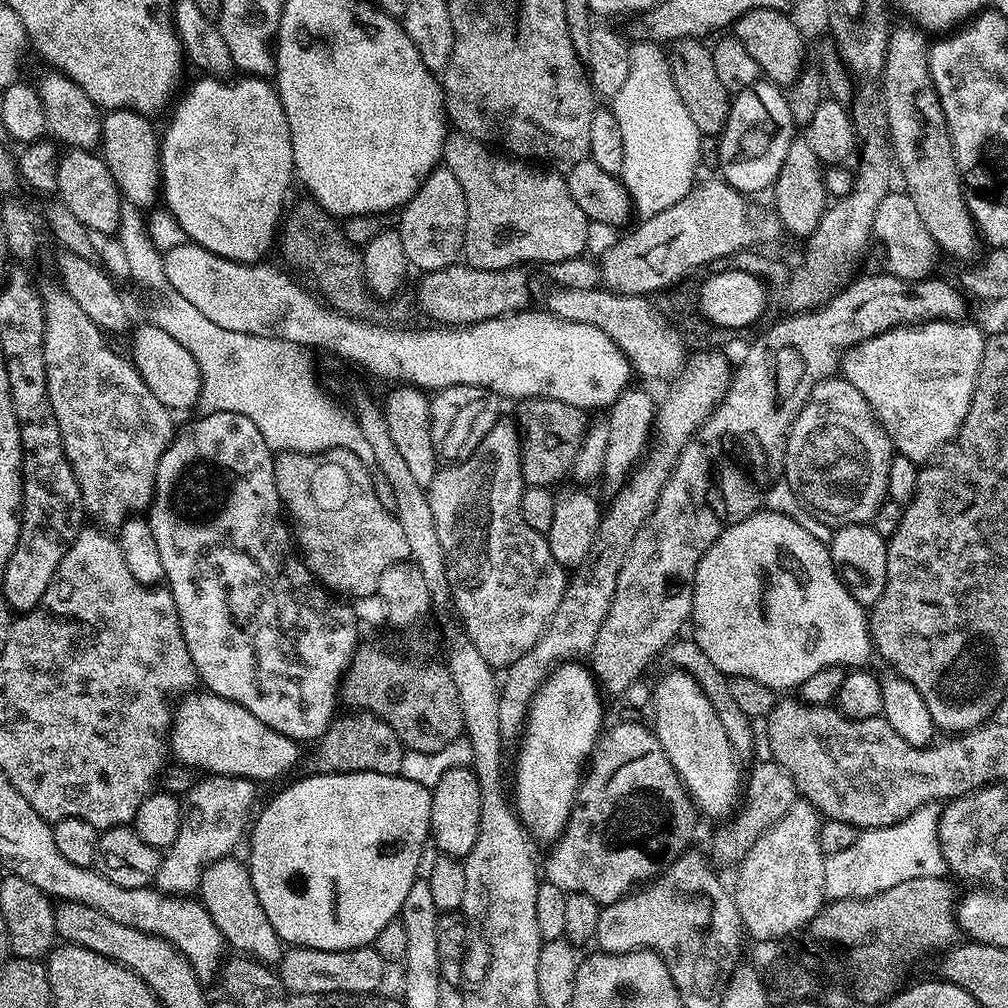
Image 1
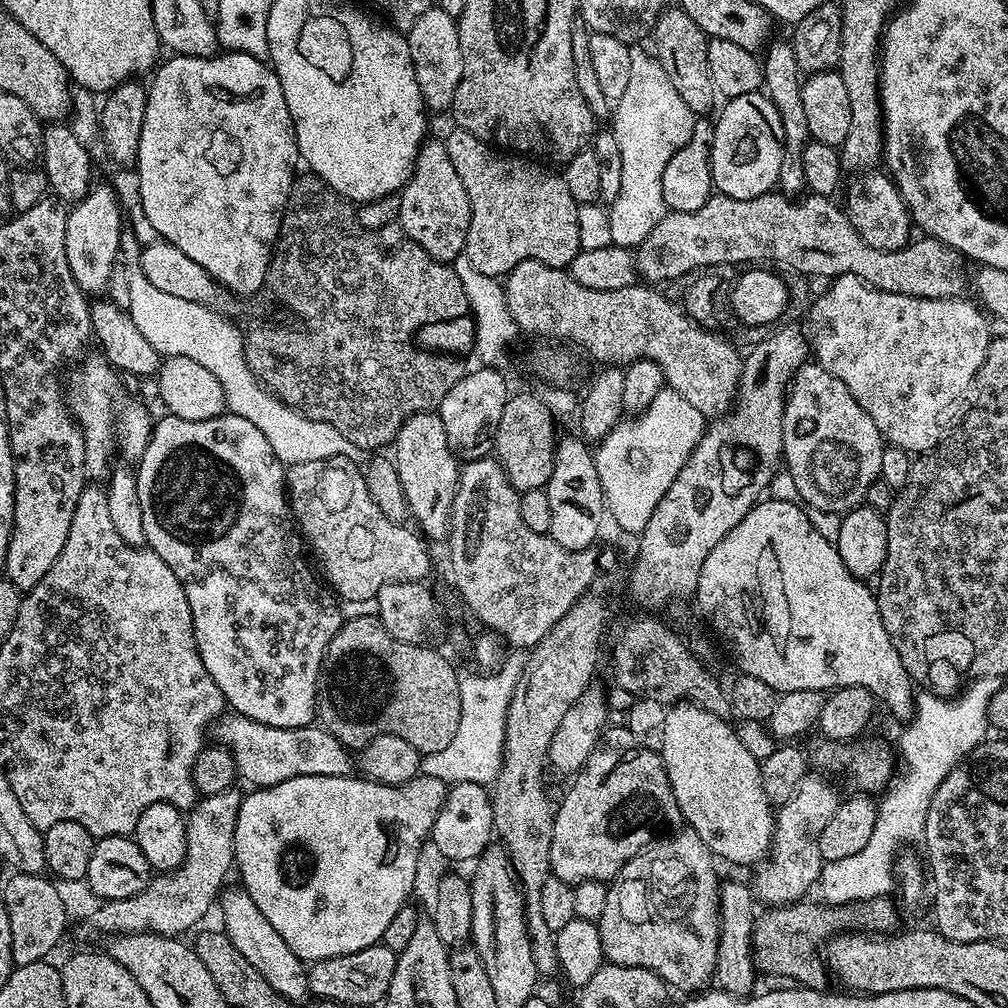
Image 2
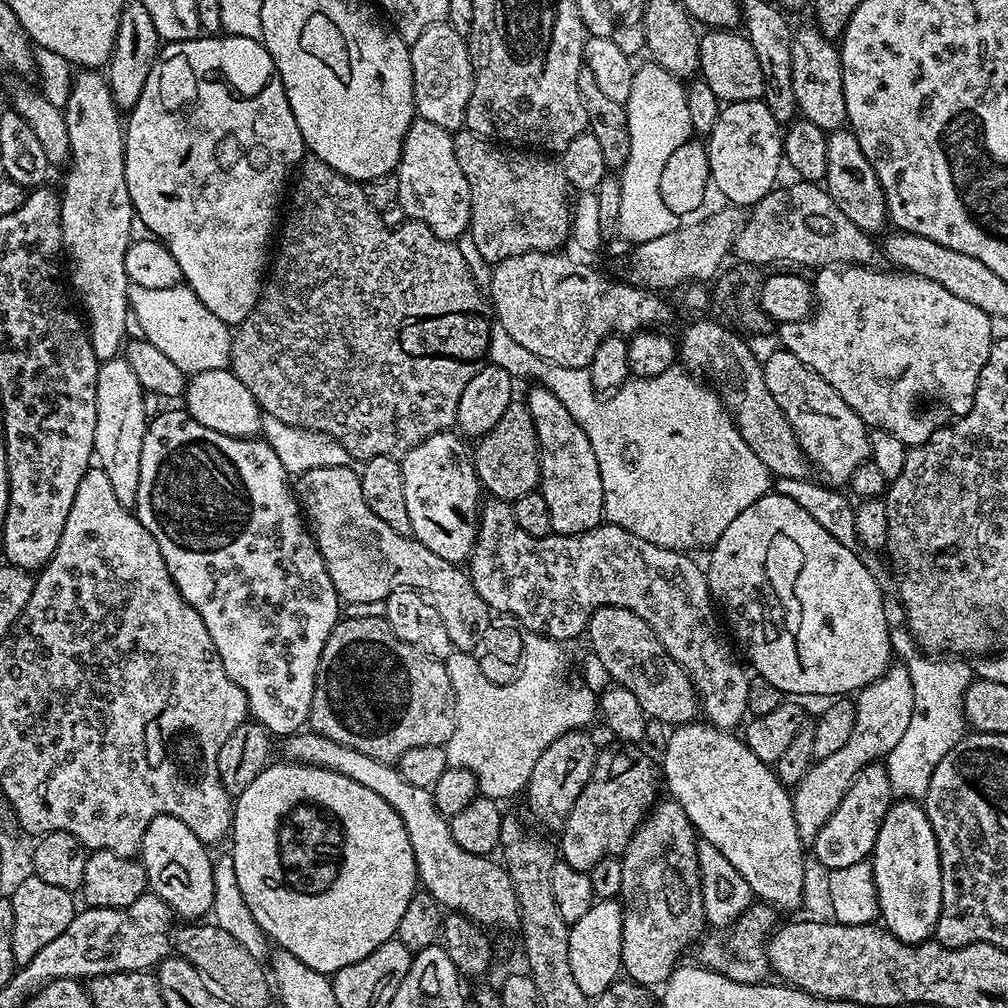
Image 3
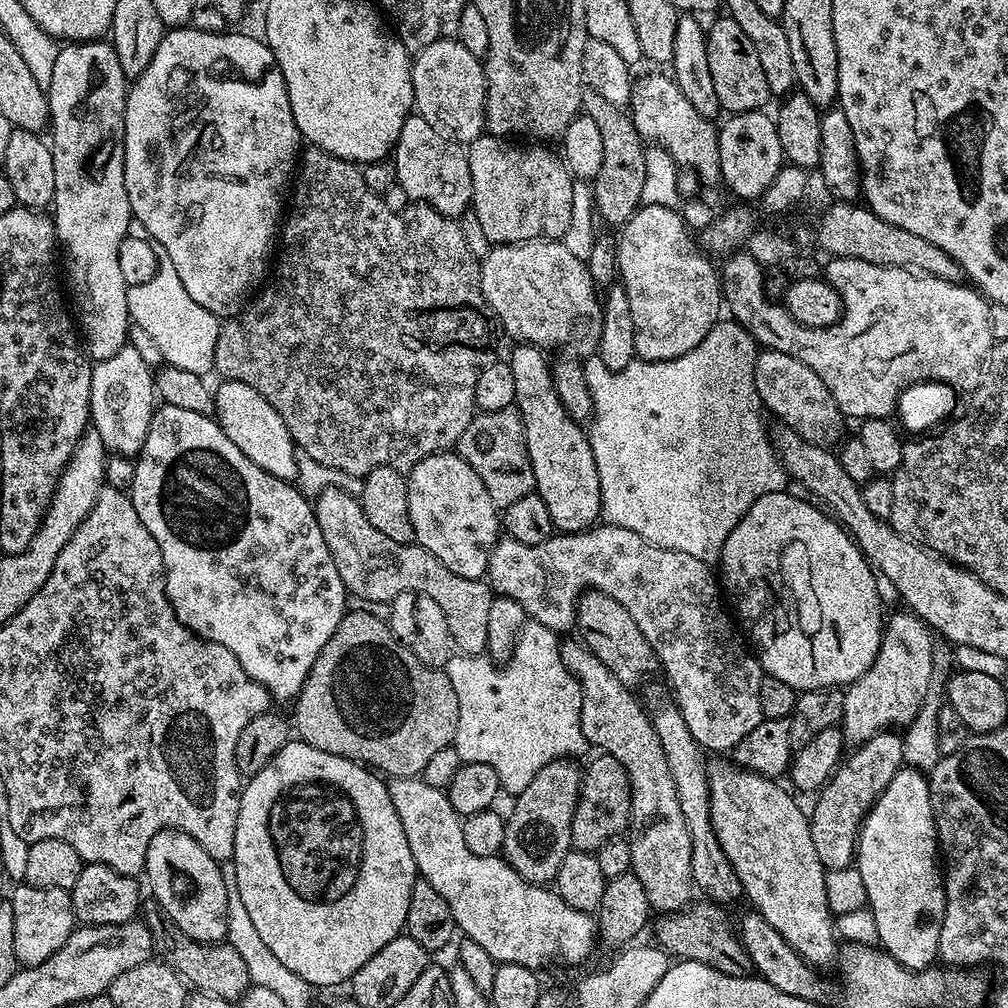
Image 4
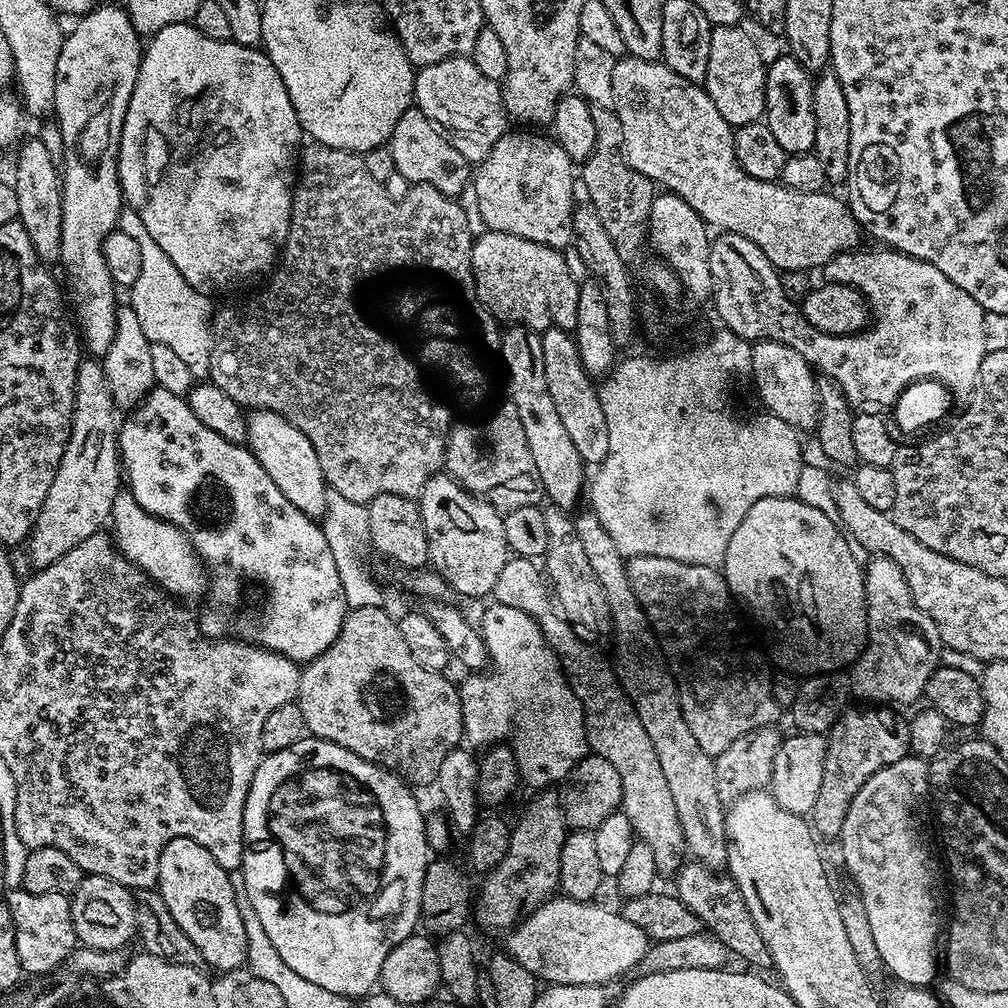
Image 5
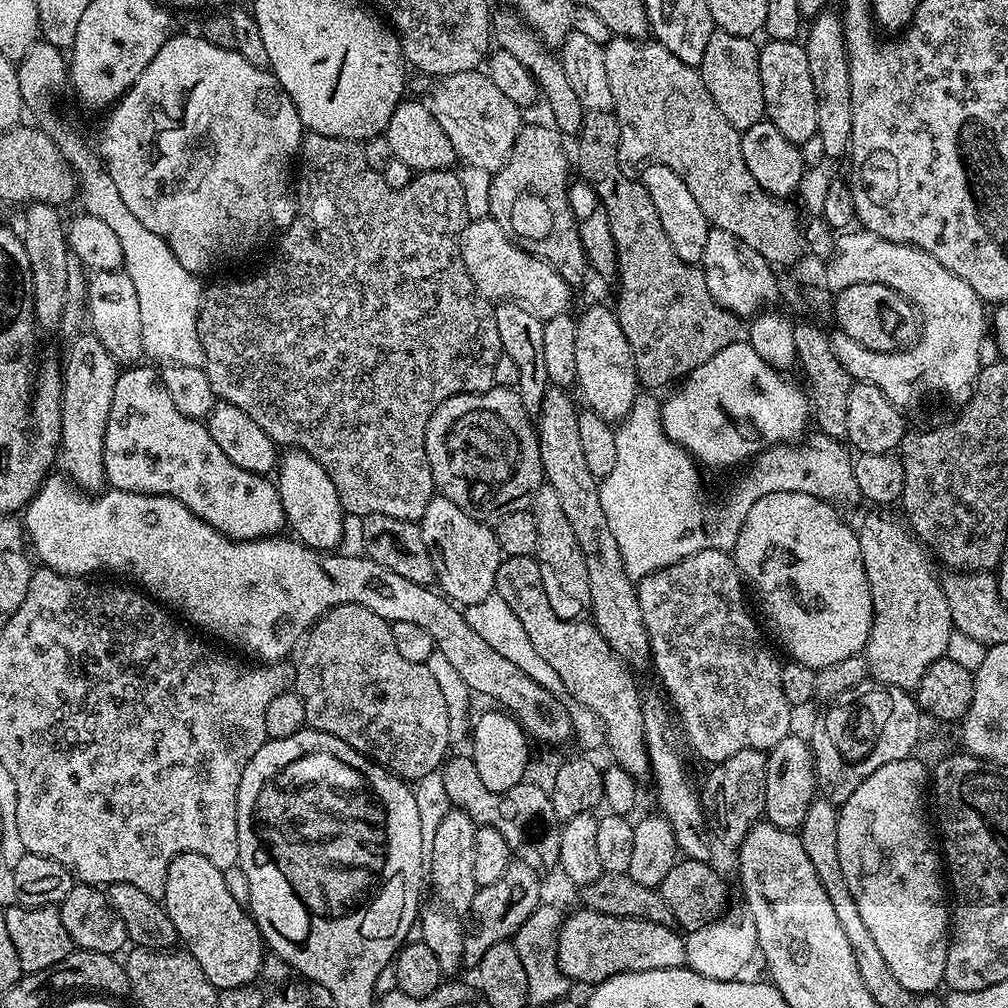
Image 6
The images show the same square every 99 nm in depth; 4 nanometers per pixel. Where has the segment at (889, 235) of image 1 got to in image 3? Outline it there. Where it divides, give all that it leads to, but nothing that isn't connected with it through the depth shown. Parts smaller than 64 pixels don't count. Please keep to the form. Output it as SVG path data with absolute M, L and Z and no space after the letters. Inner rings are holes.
M847 127L836 129L835 132L828 133L828 146L826 150L826 174L823 178L830 198L838 202L838 210L854 222L862 231L869 234L883 233L886 225L889 223L888 207L882 186L874 174L874 166L862 154L858 146L858 138Z

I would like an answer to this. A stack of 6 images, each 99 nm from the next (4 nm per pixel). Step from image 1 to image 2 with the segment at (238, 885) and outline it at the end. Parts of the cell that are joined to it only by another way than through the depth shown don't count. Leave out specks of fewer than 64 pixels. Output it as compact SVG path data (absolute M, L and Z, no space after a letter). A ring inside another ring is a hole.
M229 887L218 900L218 912L220 908L220 916L224 919L222 931L230 938L234 950L238 950L238 954L242 954L242 958L246 958L246 962L250 962L250 966L254 966L254 970L258 970L258 974L262 974L262 978L266 978L266 982L270 982L270 986L274 986L274 990L278 990L278 994L287 1000L303 1002L309 999L308 968L305 961L300 960L298 954L286 946L282 934L278 934L278 930L266 922L266 914L254 906L254 898L250 898L243 887L235 887Z

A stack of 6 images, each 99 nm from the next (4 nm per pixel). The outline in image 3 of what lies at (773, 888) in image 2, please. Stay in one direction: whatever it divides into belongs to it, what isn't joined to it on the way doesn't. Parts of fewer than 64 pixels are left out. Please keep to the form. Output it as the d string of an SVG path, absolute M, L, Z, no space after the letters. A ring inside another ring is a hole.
M893 663L883 676L855 693L854 703L854 734L850 734L850 742L846 742L842 750L830 754L830 758L816 760L806 778L802 778L792 792L794 820L800 839L805 842L815 840L818 830L826 826L826 818L838 810L838 802L846 798L846 790L850 790L857 774L866 765L887 758L894 746L898 746L902 734L906 734L906 726L910 726L910 716L914 714L914 686L907 667L903 663Z

